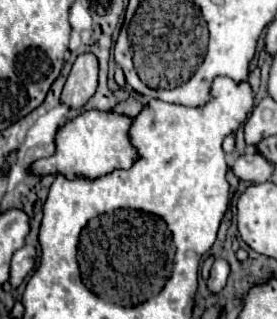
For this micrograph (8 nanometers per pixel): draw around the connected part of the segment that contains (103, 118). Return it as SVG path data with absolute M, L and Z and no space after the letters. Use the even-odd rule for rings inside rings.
M82 112L74 120L66 122L56 134L56 154L50 158L42 158L34 162L34 174L64 174L66 178L86 176L86 178L100 178L110 174L116 168L130 168L134 164L136 150L128 140L128 128L132 118L114 114L114 112Z

